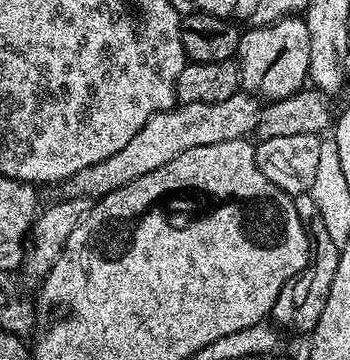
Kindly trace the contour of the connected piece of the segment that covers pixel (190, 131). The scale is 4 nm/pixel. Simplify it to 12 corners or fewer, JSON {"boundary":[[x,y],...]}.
{"boundary":[[260,103],[157,111],[120,149],[60,187],[101,197],[200,145],[249,136]]}

